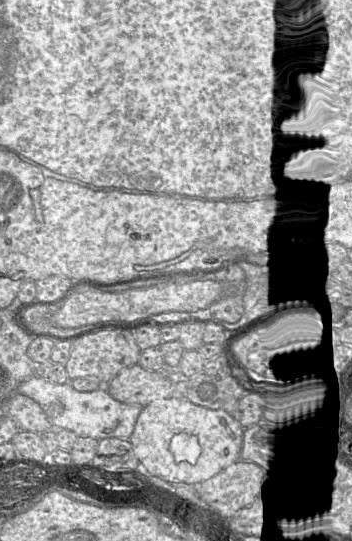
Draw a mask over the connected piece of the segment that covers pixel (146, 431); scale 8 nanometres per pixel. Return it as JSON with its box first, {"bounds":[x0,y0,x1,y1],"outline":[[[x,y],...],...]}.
{"bounds":[129,399,244,484],"outline":[[[157,399],[143,407],[129,440],[146,474],[168,482],[200,484],[239,461],[244,428],[228,413],[193,404],[187,399]]]}

